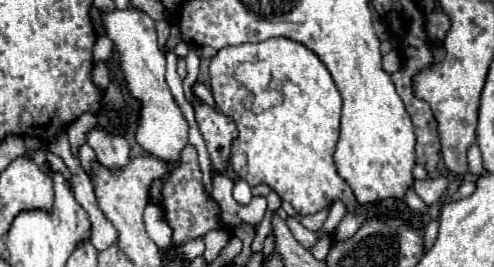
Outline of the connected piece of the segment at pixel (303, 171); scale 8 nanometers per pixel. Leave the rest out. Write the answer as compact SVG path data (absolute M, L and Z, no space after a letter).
M286 37L266 39L262 43L244 43L224 47L210 63L210 89L218 109L228 115L238 127L238 139L232 143L230 167L250 187L268 185L280 199L292 203L298 215L314 215L334 201L344 201L346 211L356 211L356 197L352 189L338 177L332 155L340 131L340 93L326 69L326 65L302 43Z

